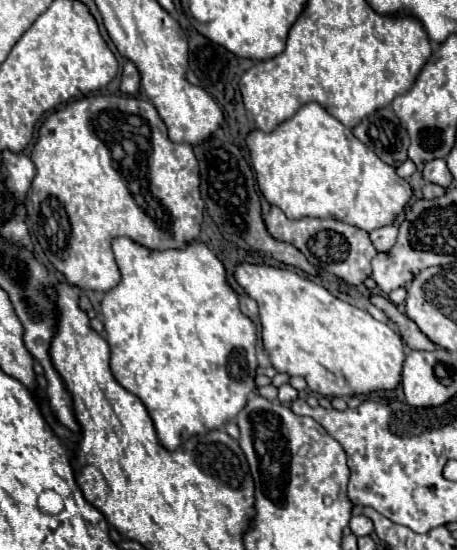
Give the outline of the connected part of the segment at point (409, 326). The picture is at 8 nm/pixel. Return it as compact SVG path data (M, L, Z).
M375 294L375 296L369 298L369 302L387 314L387 318L399 328L399 334L401 334L401 338L409 344L409 348L413 348L413 350L433 350L433 348L437 348L437 346L417 328L417 324L415 324L413 320L409 320L405 314L401 314L401 312L393 306L391 300Z

